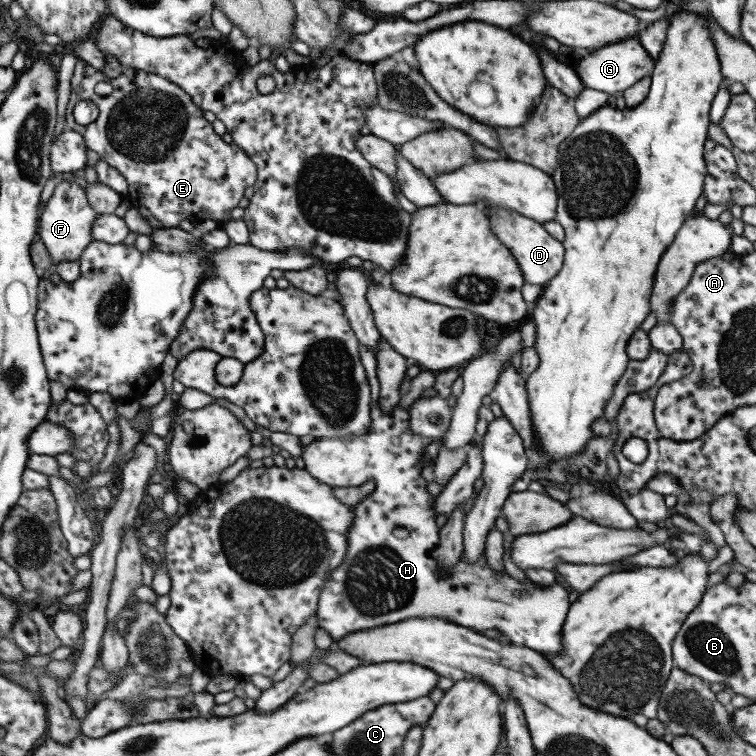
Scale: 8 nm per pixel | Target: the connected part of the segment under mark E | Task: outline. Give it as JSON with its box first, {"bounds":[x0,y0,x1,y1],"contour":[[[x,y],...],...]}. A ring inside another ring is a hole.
{"bounds":[66,60,257,228],"contour":[[[78,60],[71,79],[71,94],[66,108],[66,127],[78,132],[87,148],[94,150],[100,158],[115,168],[126,179],[129,192],[142,198],[130,198],[132,207],[145,206],[162,224],[162,228],[178,227],[182,220],[196,224],[202,220],[215,220],[220,227],[230,218],[230,212],[238,206],[244,190],[253,186],[257,179],[257,166],[244,149],[234,143],[226,143],[213,130],[189,94],[178,85],[156,74],[128,67],[117,78],[107,78],[88,62]],[[79,100],[94,102],[99,115],[88,126],[80,126],[72,116],[72,107]]]}

